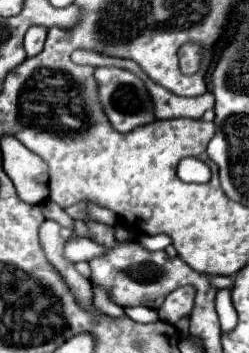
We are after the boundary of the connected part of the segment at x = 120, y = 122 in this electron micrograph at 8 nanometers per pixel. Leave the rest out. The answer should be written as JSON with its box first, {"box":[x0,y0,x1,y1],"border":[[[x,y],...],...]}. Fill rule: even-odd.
{"box":[94,67,154,133],"border":[[[100,67],[94,71],[94,79],[98,83],[98,99],[100,105],[108,117],[108,121],[112,123],[112,127],[120,133],[132,131],[140,125],[146,125],[150,121],[154,121],[154,113],[152,113],[152,103],[148,97],[148,91],[144,87],[144,83],[132,75],[130,71],[122,71],[116,67]]]}

